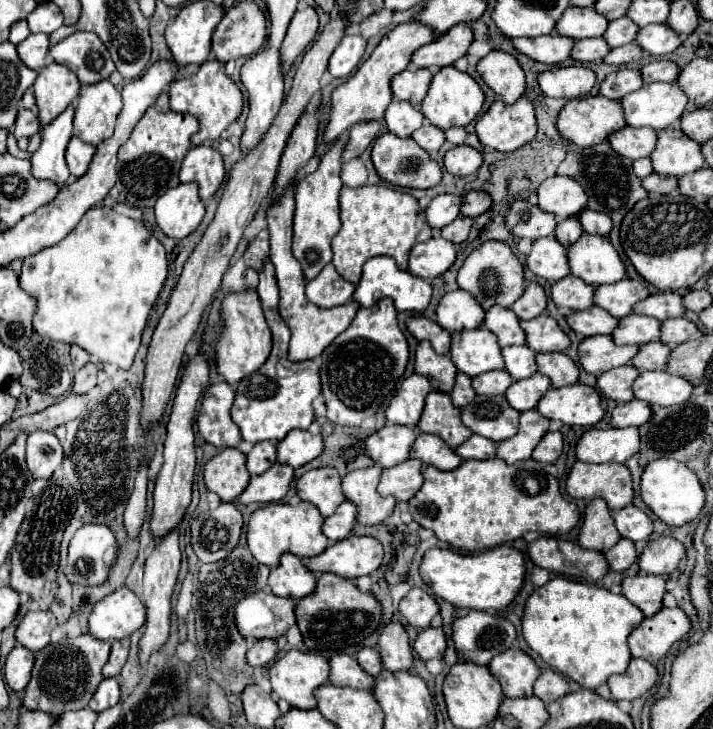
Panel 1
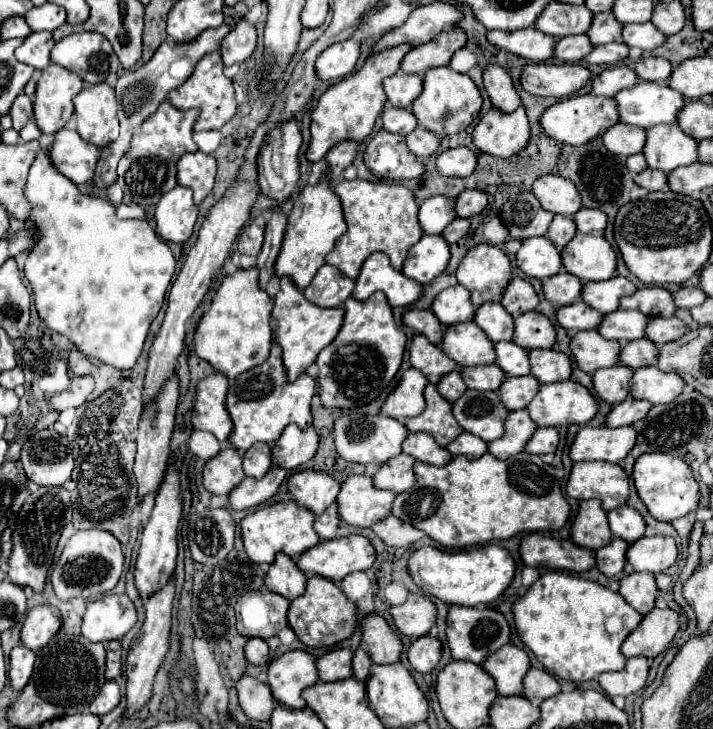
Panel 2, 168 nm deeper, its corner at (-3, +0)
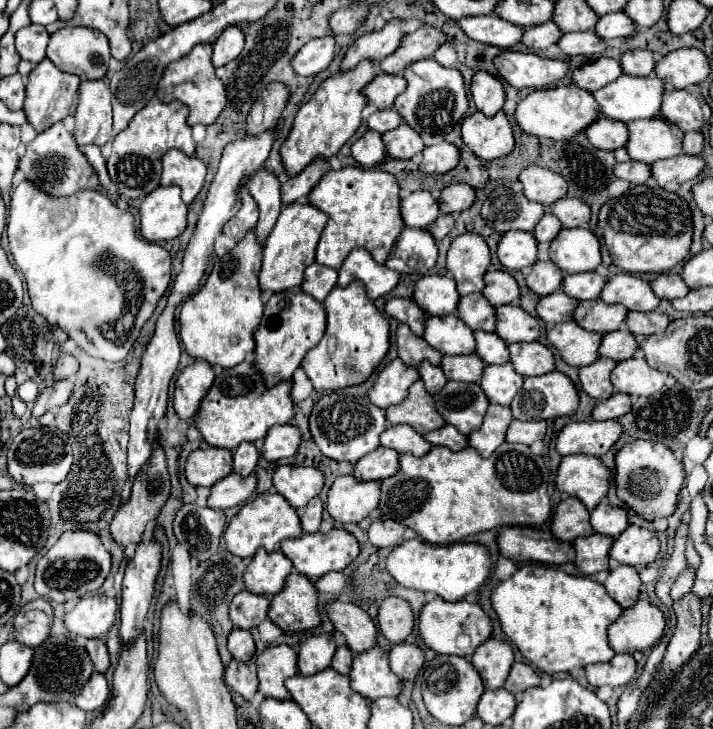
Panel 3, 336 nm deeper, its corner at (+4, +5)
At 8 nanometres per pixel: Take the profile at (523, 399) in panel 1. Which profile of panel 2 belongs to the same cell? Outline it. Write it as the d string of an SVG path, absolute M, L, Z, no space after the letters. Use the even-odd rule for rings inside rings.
M531 375L507 377L507 381L499 389L501 401L509 411L525 409L537 391L539 391L539 381L535 381L535 377Z

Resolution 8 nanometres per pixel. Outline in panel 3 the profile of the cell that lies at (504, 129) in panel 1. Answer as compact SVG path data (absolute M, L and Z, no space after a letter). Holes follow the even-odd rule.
M502 110L492 118L482 112L468 116L462 122L462 140L480 160L488 162L510 154L514 148L514 134Z

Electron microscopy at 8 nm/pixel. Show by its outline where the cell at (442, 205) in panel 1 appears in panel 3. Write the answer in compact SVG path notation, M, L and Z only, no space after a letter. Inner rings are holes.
M426 190L412 192L410 196L402 198L400 214L402 214L402 220L404 220L406 226L410 226L410 228L426 228L440 216L438 200Z

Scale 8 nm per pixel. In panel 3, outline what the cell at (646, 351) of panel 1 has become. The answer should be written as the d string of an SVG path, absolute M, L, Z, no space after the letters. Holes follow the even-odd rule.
M616 330L616 332L608 332L608 334L602 336L598 354L602 358L610 358L610 360L620 362L620 360L632 358L636 348L638 348L638 342L632 336L632 332L628 332L628 330Z

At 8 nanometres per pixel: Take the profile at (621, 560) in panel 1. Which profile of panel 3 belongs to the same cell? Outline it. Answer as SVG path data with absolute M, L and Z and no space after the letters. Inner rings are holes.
M600 534L576 538L572 542L572 546L576 550L574 564L576 564L578 572L584 576L592 576L596 572L608 570L608 550L610 550L612 542L614 542L612 538L600 536Z

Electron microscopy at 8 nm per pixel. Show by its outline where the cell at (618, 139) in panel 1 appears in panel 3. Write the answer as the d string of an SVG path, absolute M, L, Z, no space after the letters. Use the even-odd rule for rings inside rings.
M598 118L586 128L586 136L600 150L616 150L628 142L628 128L624 122Z

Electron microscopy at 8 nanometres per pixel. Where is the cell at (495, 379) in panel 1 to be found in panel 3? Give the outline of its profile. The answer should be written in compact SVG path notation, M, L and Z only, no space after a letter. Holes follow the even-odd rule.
M476 354L466 356L444 356L440 364L448 380L458 382L478 382L484 370L484 362Z

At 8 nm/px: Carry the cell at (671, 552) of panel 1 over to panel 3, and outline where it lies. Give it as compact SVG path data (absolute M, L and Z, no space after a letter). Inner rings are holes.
M628 526L614 540L614 544L610 548L610 558L618 560L620 564L642 568L642 566L654 562L658 552L660 552L660 542L650 530L638 528L638 526Z

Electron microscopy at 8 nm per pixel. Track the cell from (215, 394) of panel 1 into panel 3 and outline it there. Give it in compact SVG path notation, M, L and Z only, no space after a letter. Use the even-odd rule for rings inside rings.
M196 360L194 364L186 366L178 380L176 380L176 388L174 388L174 410L182 420L192 420L200 400L206 396L208 388L214 382L214 370L208 362L204 360Z

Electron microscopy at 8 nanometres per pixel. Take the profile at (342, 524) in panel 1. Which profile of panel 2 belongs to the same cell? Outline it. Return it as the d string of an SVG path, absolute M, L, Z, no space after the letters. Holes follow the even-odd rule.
M333 503L323 515L319 515L315 519L315 531L319 533L319 537L323 541L327 539L335 539L337 537L337 527L339 527L339 509L337 509L337 503Z

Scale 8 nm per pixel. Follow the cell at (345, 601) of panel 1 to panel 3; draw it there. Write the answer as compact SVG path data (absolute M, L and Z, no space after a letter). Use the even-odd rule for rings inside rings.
M292 572L280 594L270 600L268 620L272 620L284 634L304 632L318 626L318 600L312 580Z

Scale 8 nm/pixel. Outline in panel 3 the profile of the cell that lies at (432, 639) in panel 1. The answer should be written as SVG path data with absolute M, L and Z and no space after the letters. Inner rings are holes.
M402 642L390 650L390 668L402 680L414 680L424 666L424 652L412 642Z

